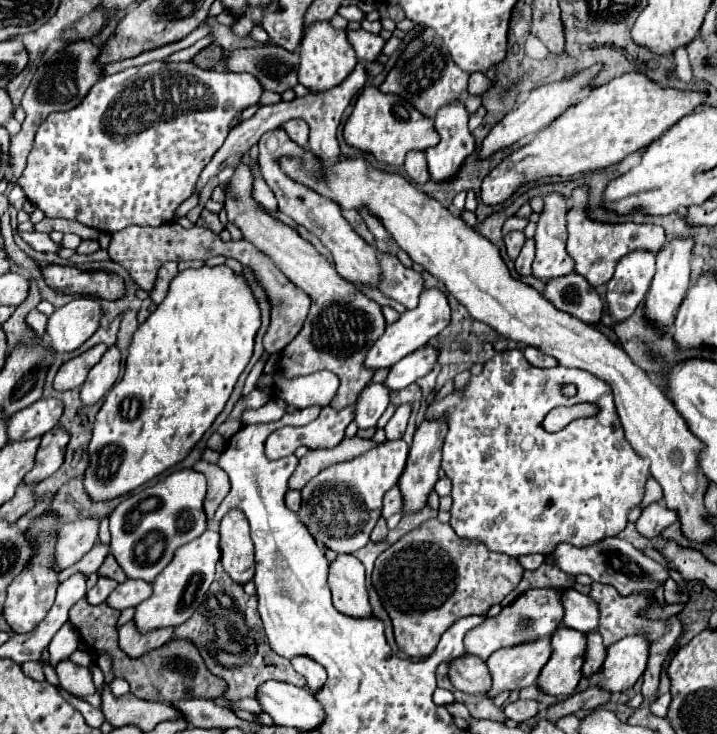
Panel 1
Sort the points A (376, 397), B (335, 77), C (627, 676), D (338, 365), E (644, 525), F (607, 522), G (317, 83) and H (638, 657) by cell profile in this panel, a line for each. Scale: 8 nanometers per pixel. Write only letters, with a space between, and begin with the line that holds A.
A
B G
C H
D
E
F

